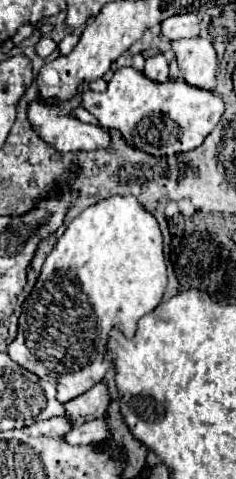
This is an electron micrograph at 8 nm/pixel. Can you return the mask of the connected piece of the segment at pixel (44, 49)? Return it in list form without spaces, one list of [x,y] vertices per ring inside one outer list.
[[[42,36],[40,42],[34,48],[36,48],[36,54],[40,58],[46,58],[46,56],[50,56],[56,50],[56,42],[52,38],[48,38],[48,36]]]

